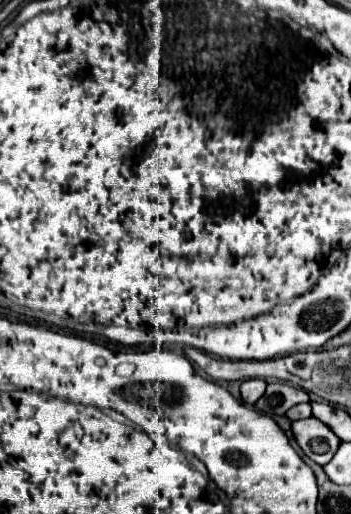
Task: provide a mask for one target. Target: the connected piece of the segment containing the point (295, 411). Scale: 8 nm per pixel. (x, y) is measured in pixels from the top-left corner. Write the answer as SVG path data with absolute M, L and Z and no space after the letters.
M298 404L298 406L294 406L294 408L290 408L288 412L286 412L286 418L288 420L302 420L302 418L310 418L312 416L312 412L310 412L310 404Z

